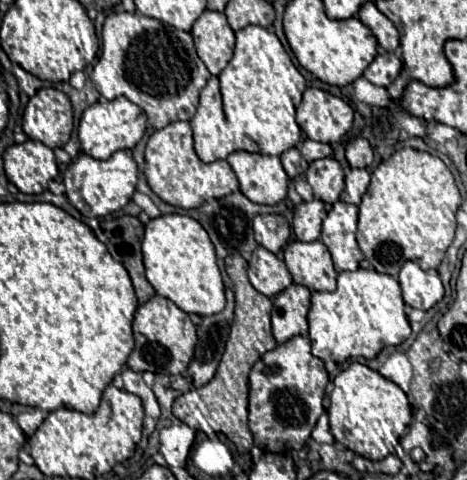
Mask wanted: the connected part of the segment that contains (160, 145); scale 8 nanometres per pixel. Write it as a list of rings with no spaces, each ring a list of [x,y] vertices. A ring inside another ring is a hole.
[[[173,121],[163,129],[157,129],[145,147],[145,169],[149,187],[169,205],[181,209],[195,209],[209,197],[225,197],[239,189],[239,181],[227,161],[203,163],[195,149],[191,137],[191,125],[187,121]]]

